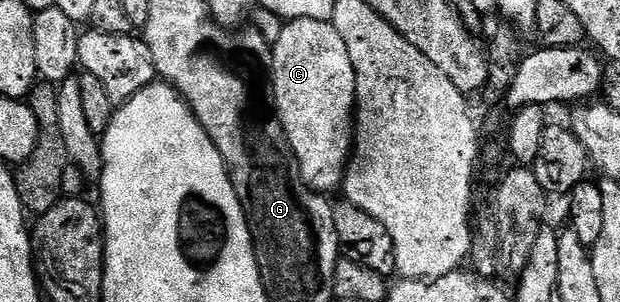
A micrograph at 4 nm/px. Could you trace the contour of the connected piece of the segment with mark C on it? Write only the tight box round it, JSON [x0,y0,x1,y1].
[271,19,357,194]

